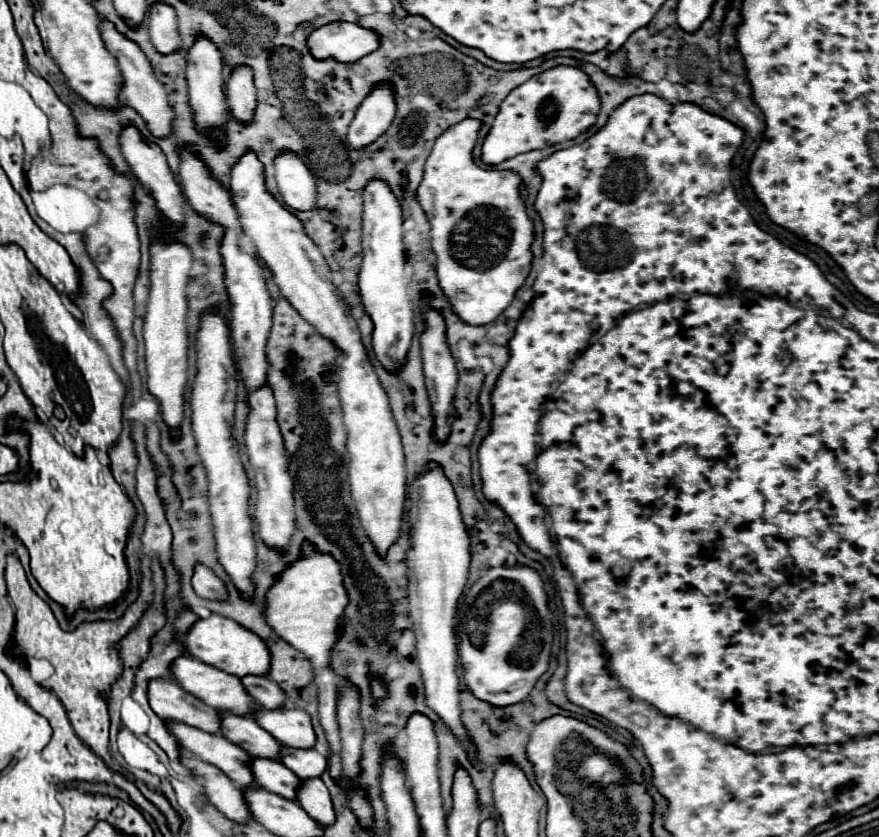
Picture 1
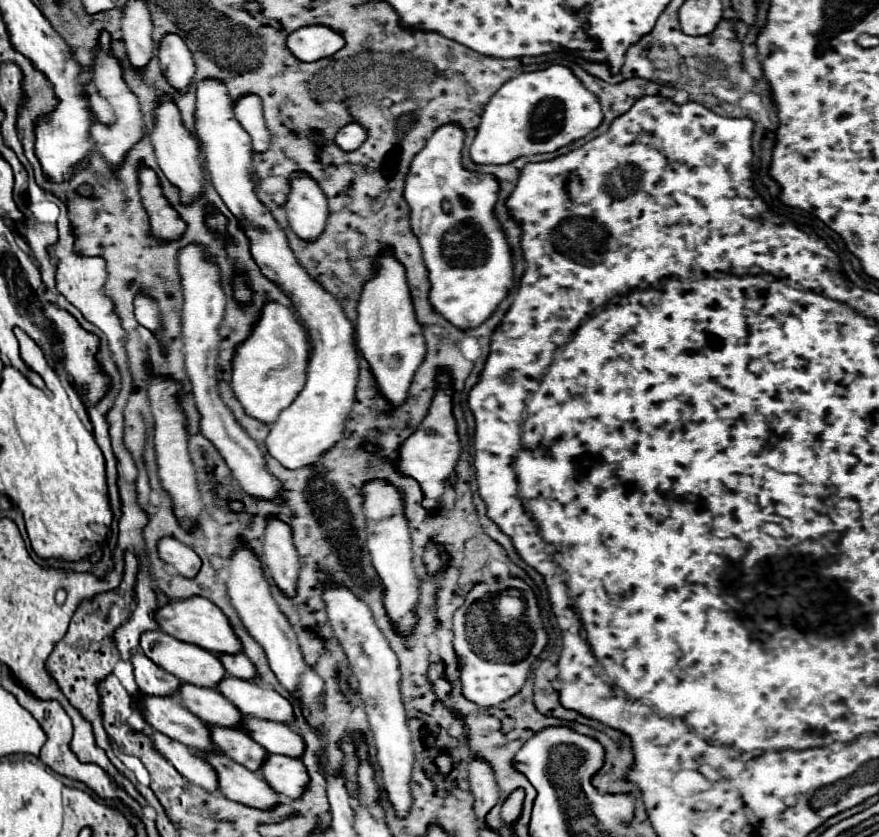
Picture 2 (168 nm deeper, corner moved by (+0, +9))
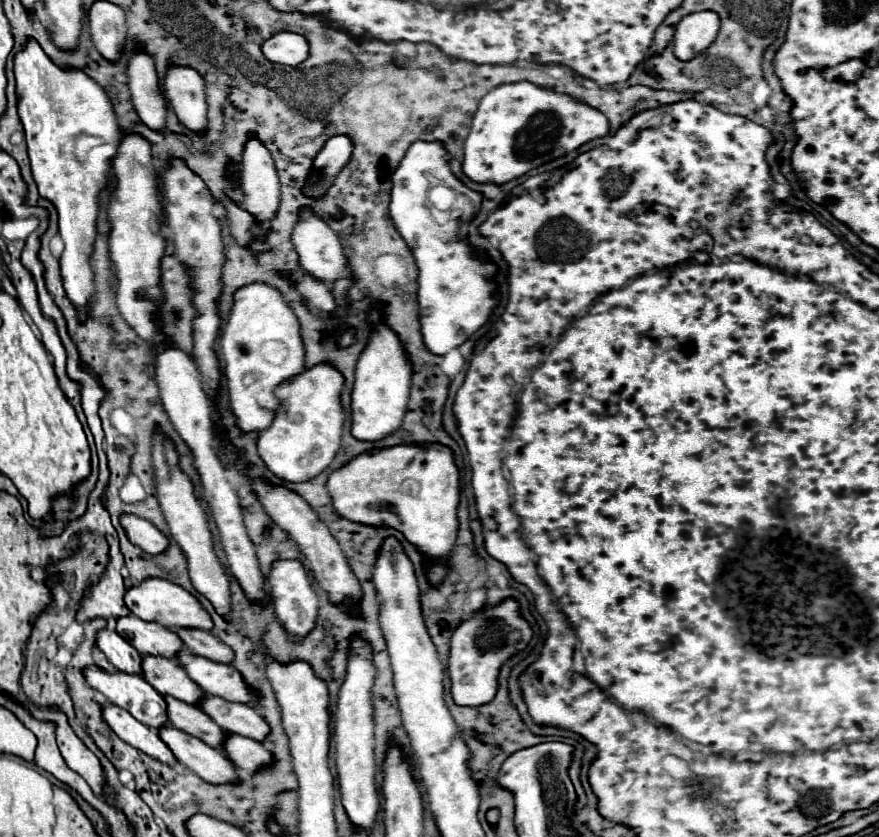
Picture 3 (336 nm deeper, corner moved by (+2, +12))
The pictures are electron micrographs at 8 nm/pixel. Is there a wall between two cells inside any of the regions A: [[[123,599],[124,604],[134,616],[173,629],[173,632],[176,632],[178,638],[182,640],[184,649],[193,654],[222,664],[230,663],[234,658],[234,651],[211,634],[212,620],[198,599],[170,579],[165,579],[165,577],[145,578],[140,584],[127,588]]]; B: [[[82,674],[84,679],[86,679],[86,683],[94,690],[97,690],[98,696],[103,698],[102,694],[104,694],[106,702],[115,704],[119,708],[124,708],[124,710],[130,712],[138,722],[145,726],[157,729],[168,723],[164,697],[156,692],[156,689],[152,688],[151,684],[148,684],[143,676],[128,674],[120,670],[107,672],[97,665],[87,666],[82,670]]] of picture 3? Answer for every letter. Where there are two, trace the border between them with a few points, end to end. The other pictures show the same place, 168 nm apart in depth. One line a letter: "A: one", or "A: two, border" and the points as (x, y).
A: two, border (173, 629), (178, 626), (198, 627), (209, 631)
B: one

